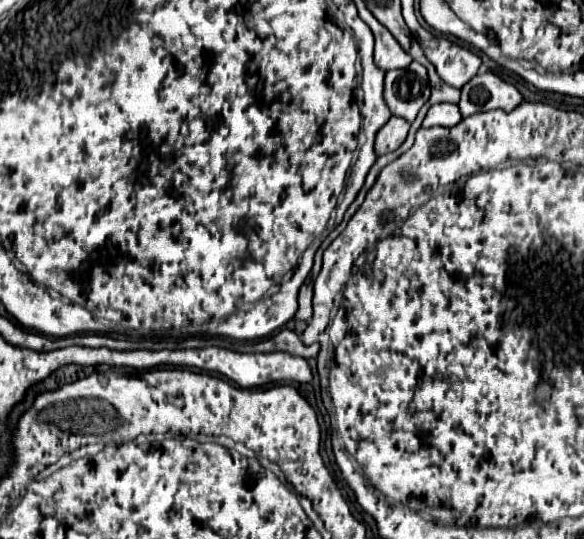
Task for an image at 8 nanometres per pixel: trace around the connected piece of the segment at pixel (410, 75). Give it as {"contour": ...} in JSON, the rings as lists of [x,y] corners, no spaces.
{"contour":[[[412,61],[404,69],[394,69],[386,73],[384,83],[384,101],[392,115],[404,117],[406,121],[414,121],[422,105],[430,97],[430,83],[426,75],[426,67]]]}

